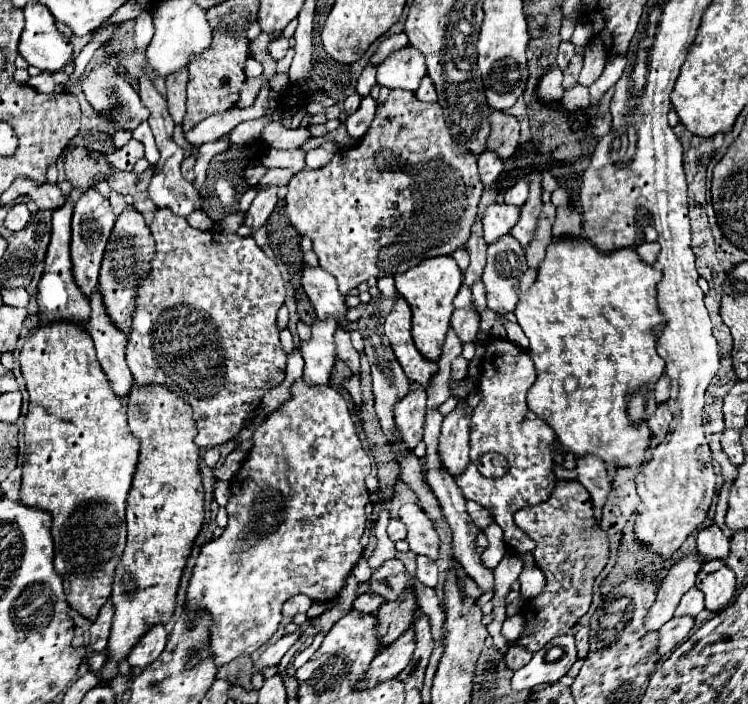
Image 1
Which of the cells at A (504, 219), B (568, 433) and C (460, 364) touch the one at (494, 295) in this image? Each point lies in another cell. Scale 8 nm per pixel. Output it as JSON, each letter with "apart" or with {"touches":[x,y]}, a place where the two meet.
{"A":{"touches":[499,239]},"B":{"touches":[516,303]},"C":"apart"}

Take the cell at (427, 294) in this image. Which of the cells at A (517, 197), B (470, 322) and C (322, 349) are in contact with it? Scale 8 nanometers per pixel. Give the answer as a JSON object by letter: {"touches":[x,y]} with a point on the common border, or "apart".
{"A":"apart","B":{"touches":[450,318]},"C":"apart"}

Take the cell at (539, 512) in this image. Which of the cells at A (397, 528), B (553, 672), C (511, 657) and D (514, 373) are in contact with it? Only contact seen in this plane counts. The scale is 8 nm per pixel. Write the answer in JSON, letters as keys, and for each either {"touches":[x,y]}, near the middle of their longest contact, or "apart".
{"A":"apart","B":{"touches":[550,640]},"C":{"touches":[524,647]},"D":{"touches":[530,506]}}

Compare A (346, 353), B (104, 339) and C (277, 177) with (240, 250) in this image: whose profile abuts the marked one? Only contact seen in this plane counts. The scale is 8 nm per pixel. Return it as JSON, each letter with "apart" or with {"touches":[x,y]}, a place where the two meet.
{"A":"apart","B":{"touches":[126,362]},"C":"apart"}

